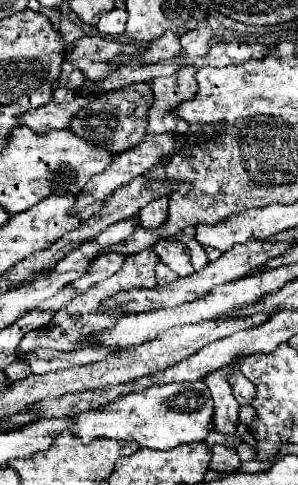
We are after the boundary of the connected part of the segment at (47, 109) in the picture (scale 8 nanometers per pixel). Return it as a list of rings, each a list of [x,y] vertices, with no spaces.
[[[75,96],[71,102],[55,102],[51,100],[45,106],[39,106],[35,110],[29,110],[21,116],[19,126],[31,128],[35,134],[45,134],[51,130],[63,130],[67,128],[71,116],[75,116],[75,112],[79,108],[85,106],[85,102],[89,102],[89,96]]]

